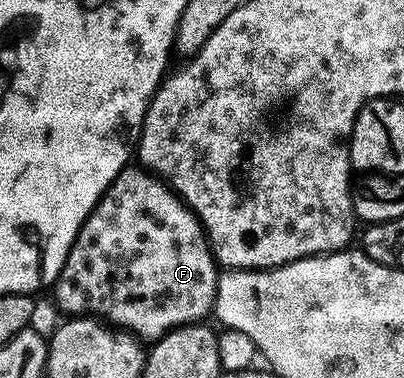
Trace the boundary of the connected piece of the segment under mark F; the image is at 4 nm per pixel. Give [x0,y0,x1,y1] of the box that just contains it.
[52,167,219,343]

